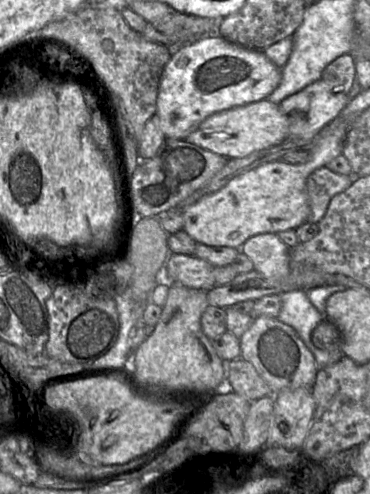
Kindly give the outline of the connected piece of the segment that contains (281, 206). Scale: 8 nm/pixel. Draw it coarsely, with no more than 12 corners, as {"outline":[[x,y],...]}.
{"outline":[[337,117],[306,163],[273,161],[183,212],[197,243],[241,249],[296,230],[310,214],[308,176],[342,155]]}

